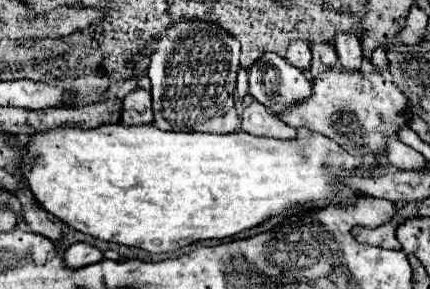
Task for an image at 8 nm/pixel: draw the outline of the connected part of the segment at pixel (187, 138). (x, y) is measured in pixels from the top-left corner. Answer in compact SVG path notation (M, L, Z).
M106 124L106 126L98 126L92 130L84 130L84 128L76 128L76 126L58 126L58 128L50 128L50 130L42 130L30 136L30 140L24 146L24 154L22 154L22 162L20 162L20 170L22 176L28 182L28 188L32 190L36 202L50 212L52 216L60 218L64 224L72 226L78 232L90 234L94 238L106 240L106 242L116 242L116 244L126 244L126 246L136 246L148 252L168 252L172 242L182 242L178 246L186 246L198 240L210 240L210 238L228 238L234 236L242 230L254 228L260 222L268 220L270 216L280 214L284 208L292 206L292 204L306 204L306 202L314 202L314 200L332 200L334 194L334 174L336 170L344 170L344 172L352 172L356 174L358 168L362 164L374 164L378 168L386 168L386 164L378 164L378 160L372 154L364 154L364 156L352 156L346 150L342 150L336 142L332 142L326 136L320 134L312 134L310 130L298 130L300 138L298 140L276 140L276 138L262 138L262 136L252 136L246 132L236 132L236 134L202 134L202 132L164 132L156 126L124 126L124 124Z

